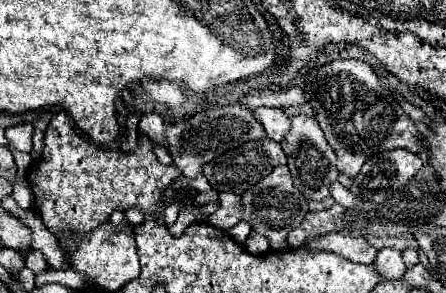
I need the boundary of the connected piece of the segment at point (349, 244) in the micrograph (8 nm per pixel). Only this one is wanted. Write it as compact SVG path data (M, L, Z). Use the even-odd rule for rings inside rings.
M329 233L323 237L313 239L313 243L307 243L311 249L319 251L331 251L335 255L341 255L347 261L371 265L377 257L377 249L363 237L353 237L345 233Z

